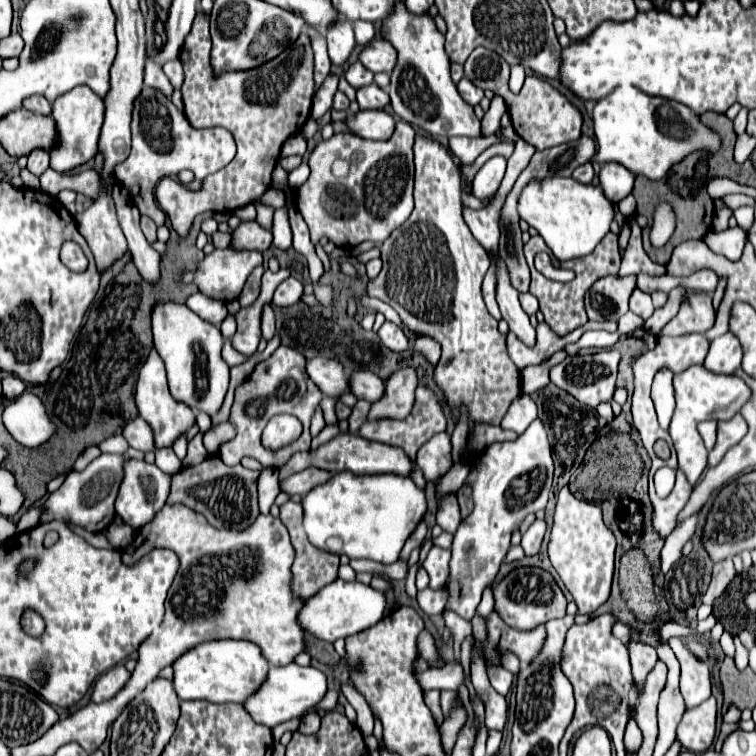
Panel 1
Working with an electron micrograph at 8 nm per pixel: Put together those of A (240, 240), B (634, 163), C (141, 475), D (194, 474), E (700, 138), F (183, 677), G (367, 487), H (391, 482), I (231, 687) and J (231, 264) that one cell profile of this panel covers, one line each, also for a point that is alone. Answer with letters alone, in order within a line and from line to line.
A
B E
C
D
F I
G H
J

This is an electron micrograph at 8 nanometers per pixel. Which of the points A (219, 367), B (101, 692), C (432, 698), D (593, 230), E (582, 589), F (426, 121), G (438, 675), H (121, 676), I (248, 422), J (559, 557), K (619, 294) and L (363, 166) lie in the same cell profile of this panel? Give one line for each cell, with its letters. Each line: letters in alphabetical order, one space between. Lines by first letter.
A
B H
C
D
E J
F
G
I
K
L

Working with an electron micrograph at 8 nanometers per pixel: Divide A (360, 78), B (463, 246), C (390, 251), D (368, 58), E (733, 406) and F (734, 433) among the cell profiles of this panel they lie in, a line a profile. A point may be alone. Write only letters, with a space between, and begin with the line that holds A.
A
B C
D
E
F

